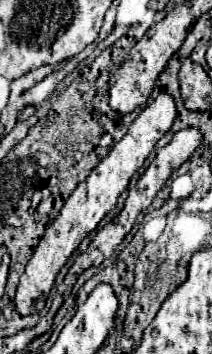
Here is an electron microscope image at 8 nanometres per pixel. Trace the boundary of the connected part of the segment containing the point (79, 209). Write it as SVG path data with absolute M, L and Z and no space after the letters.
M160 94L150 106L146 106L140 116L130 124L128 134L112 146L108 156L100 160L100 164L90 172L90 176L76 186L72 196L64 202L60 214L52 222L52 226L46 230L44 238L36 246L30 262L26 264L24 274L20 276L20 284L16 288L16 310L22 316L40 312L46 304L46 298L50 294L50 288L54 284L56 274L62 270L62 266L68 262L72 252L80 246L80 242L100 224L100 220L116 208L118 196L128 188L130 178L142 168L148 154L154 150L156 142L170 130L172 122L176 120L176 104L170 94Z

